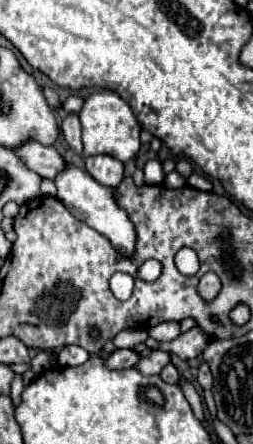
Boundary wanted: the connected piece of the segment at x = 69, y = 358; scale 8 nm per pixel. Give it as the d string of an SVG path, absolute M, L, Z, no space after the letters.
M65 346L61 352L59 352L59 364L61 366L79 366L79 364L83 364L85 360L89 358L89 354L83 350L83 348L79 348L79 346Z

